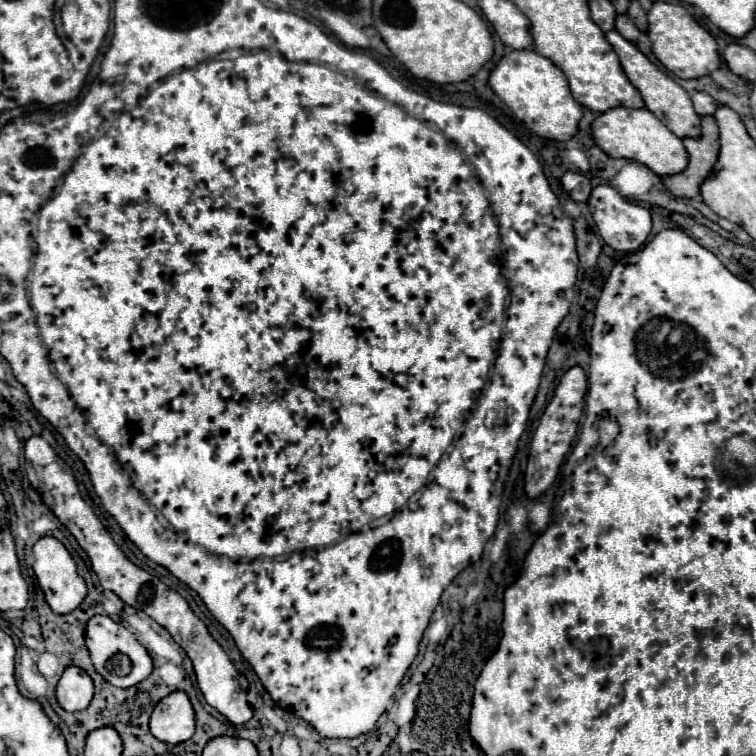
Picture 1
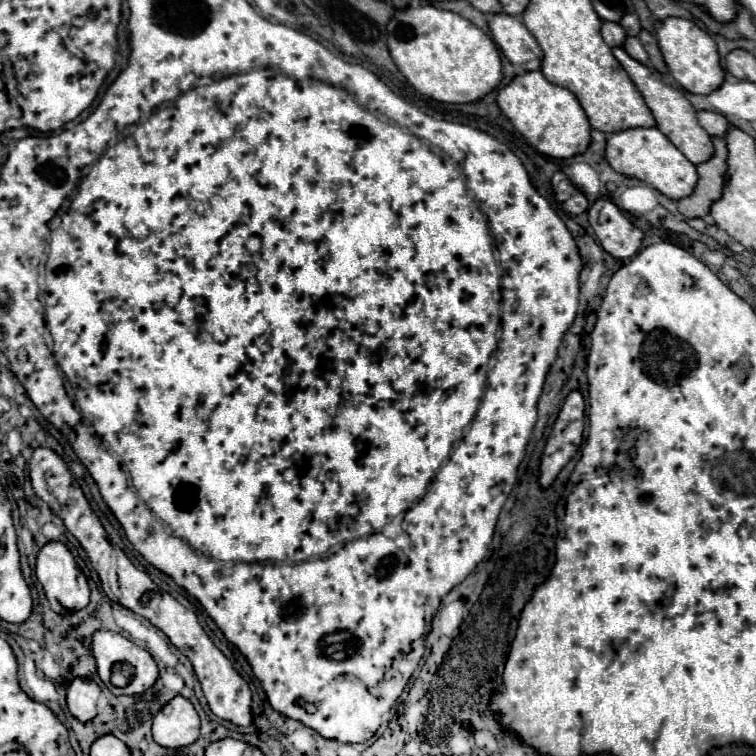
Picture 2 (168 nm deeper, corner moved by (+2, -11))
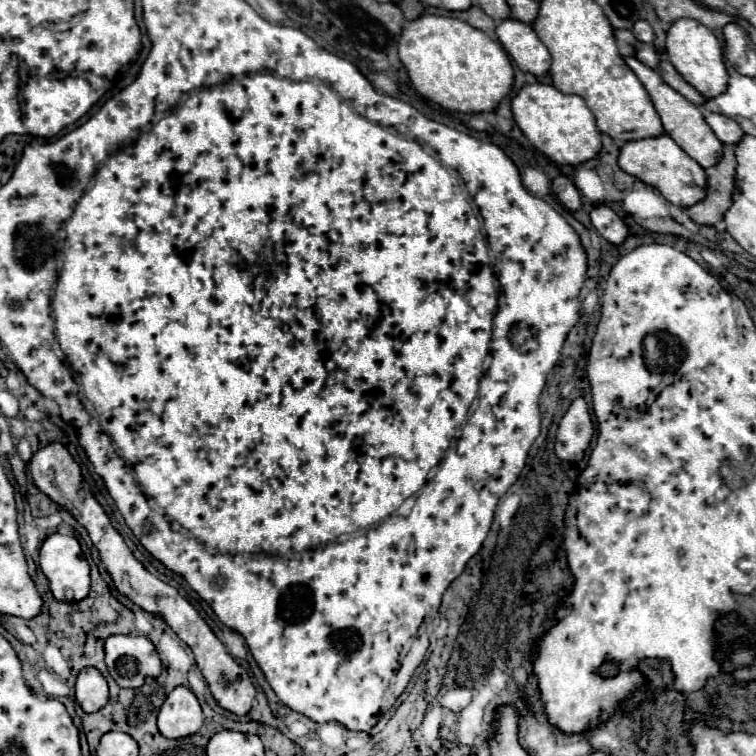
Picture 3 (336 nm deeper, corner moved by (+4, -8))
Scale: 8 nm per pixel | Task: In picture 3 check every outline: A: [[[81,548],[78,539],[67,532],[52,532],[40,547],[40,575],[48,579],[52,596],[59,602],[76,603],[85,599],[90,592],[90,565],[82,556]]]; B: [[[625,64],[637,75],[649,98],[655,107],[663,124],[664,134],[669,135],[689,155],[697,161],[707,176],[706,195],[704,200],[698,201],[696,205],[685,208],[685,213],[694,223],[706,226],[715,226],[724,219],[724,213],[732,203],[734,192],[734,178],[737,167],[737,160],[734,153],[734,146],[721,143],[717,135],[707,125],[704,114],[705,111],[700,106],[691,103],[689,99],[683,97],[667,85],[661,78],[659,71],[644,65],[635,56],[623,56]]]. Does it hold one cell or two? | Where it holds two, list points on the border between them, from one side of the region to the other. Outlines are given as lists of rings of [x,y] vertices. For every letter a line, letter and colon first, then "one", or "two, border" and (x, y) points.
A: one
B: two, border (723, 143), (720, 159), (715, 164), (704, 168)

